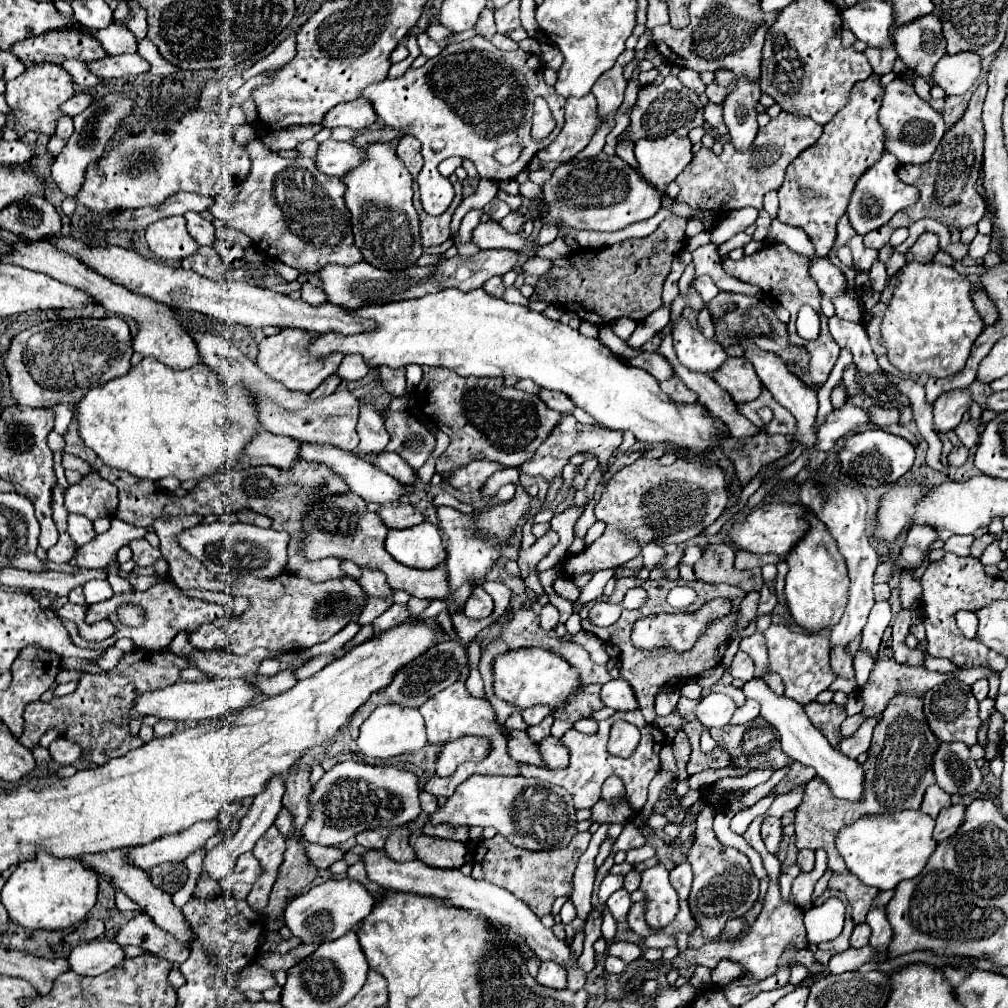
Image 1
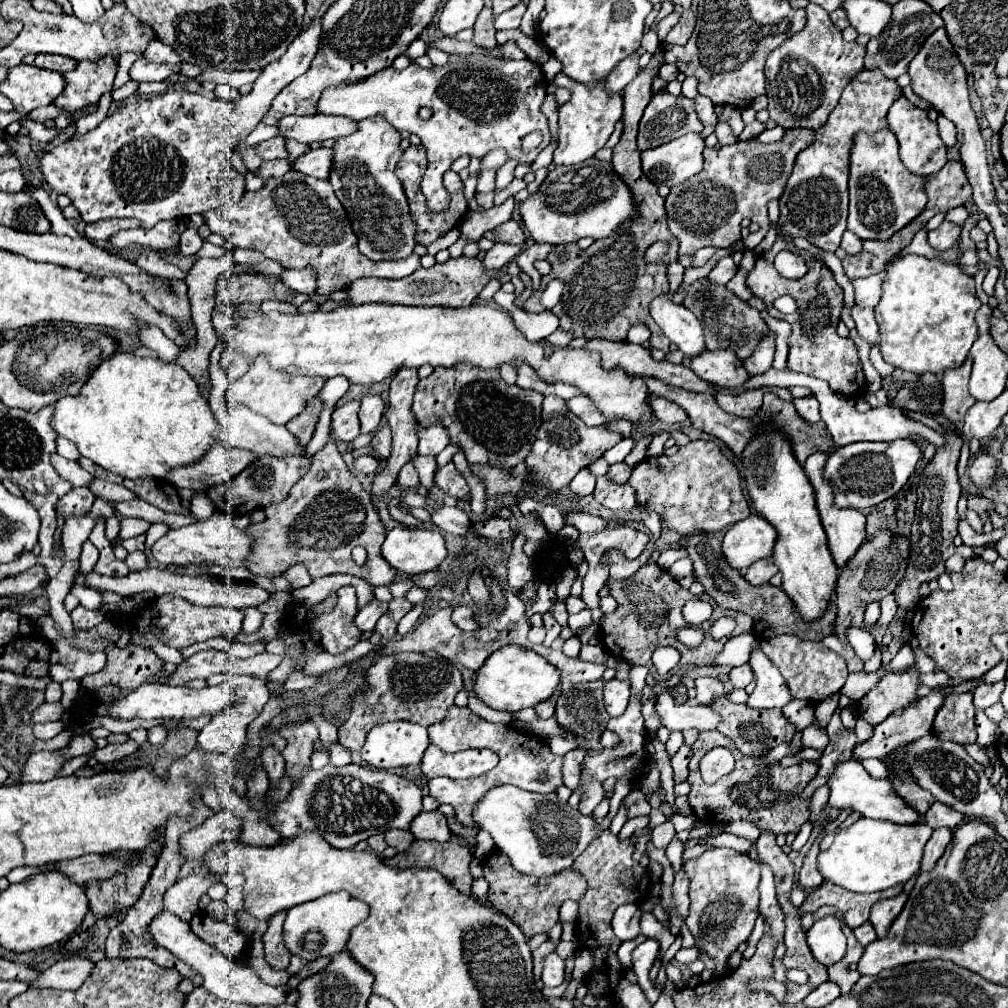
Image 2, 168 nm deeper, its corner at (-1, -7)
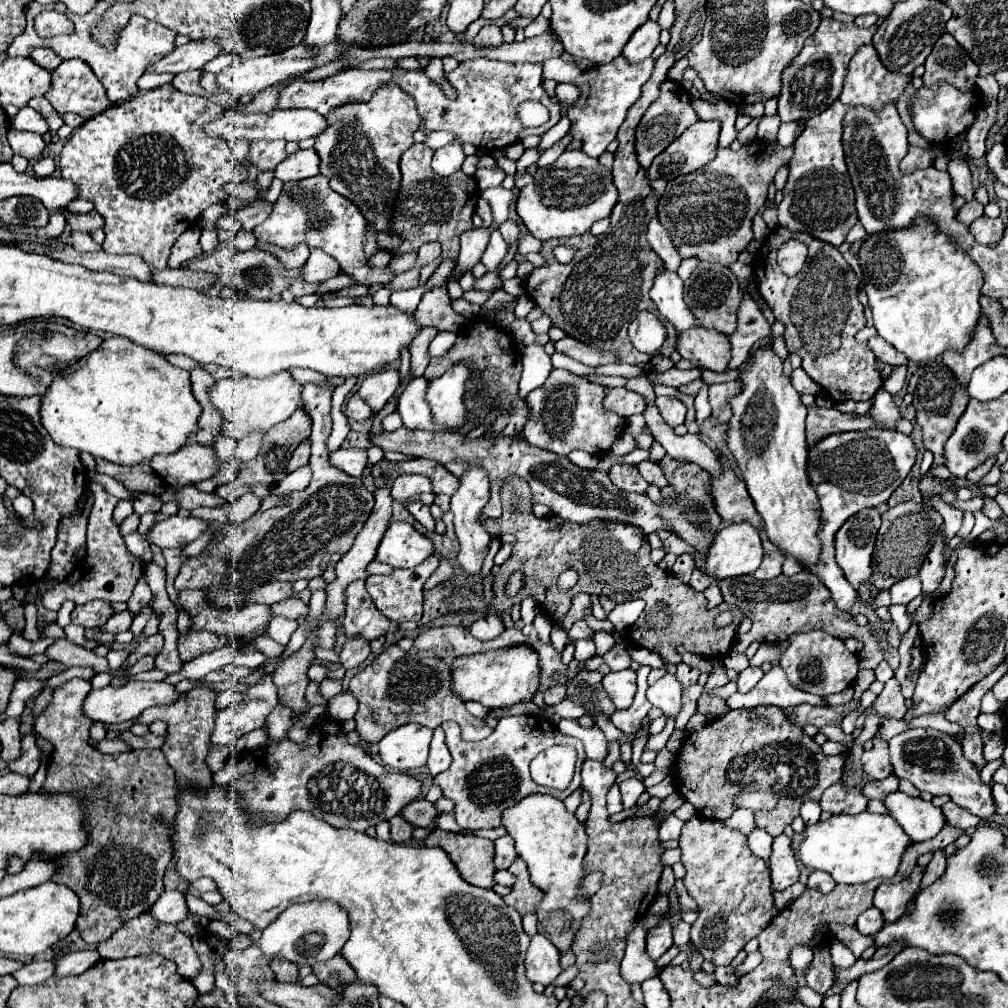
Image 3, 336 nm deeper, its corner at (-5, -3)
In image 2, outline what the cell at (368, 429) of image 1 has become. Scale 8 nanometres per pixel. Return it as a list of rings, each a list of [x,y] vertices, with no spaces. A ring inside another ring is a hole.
[[[367,395],[361,401],[359,409],[359,421],[361,421],[361,433],[373,433],[379,427],[379,421],[383,417],[385,403],[379,395]]]

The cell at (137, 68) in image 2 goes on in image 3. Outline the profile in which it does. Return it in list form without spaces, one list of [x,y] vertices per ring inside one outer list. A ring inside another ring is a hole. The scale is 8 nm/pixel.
[[[201,39],[189,41],[183,47],[177,47],[163,61],[153,63],[147,71],[151,73],[183,73],[191,69],[201,69],[205,63],[215,59],[221,53],[221,45],[217,39]]]

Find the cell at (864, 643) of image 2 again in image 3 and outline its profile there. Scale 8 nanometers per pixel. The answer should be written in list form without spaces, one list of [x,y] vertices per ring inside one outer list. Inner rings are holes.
[[[881,427],[865,431],[841,431],[835,435],[827,435],[813,447],[809,447],[807,477],[821,503],[819,541],[823,547],[819,561],[809,567],[809,571],[821,579],[821,583],[831,591],[835,605],[839,605],[839,609],[843,609],[845,613],[851,611],[851,605],[857,599],[857,591],[851,587],[851,583],[847,583],[843,571],[835,561],[835,533],[857,511],[885,503],[911,471],[915,455],[915,445],[909,435],[887,431]]]

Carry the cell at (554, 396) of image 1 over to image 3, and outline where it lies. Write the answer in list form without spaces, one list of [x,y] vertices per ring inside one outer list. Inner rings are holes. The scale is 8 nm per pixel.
[[[609,389],[607,397],[605,397],[605,407],[609,411],[615,411],[621,417],[631,417],[635,413],[643,413],[647,403],[643,399],[643,395],[629,391],[629,389]]]

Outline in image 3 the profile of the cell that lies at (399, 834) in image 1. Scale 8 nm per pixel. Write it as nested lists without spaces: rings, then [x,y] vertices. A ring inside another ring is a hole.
[[[397,815],[389,823],[391,823],[391,841],[395,841],[395,843],[407,843],[411,839],[413,825],[407,823],[403,817]]]

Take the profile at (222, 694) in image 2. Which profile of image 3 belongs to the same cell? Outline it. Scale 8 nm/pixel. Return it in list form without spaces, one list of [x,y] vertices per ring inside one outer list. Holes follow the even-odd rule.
[[[127,681],[125,685],[117,687],[103,687],[103,689],[91,689],[85,703],[83,703],[83,715],[87,715],[91,721],[101,721],[105,725],[113,723],[125,723],[137,715],[141,715],[143,709],[153,707],[153,705],[167,705],[179,699],[179,693],[175,691],[173,685],[161,681],[161,683],[151,683],[151,681]]]

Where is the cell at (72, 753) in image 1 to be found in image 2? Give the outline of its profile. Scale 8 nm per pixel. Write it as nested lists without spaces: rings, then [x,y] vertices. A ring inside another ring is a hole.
[[[37,751],[31,753],[25,769],[21,773],[21,783],[25,781],[49,781],[55,779],[59,775],[59,771],[63,769],[65,763],[69,763],[71,759],[65,757],[61,751]]]

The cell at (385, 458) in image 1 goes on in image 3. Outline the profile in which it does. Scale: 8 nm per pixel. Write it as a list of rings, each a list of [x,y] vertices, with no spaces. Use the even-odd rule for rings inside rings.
[[[341,447],[331,453],[331,465],[351,477],[361,477],[363,469],[367,467],[367,451]]]

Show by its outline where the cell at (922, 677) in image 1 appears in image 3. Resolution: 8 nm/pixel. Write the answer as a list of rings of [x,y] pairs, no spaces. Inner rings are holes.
[[[895,677],[885,683],[883,693],[875,701],[875,709],[881,717],[883,715],[889,715],[893,719],[903,719],[905,717],[907,707],[905,707],[905,699],[901,695],[901,685],[897,683]]]

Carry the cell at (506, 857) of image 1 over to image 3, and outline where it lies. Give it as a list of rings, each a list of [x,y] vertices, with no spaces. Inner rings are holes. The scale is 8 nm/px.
[[[519,857],[511,867],[509,871],[517,877],[517,883],[513,885],[513,891],[503,897],[507,905],[515,907],[521,915],[527,915],[527,913],[535,913],[535,903],[539,903],[539,899],[543,897],[543,893],[531,885],[529,881],[529,871],[525,869],[525,861]]]

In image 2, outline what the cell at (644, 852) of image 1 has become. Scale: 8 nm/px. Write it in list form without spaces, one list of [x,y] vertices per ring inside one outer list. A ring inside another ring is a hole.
[[[665,821],[663,825],[659,825],[659,827],[653,829],[653,833],[651,833],[651,841],[653,841],[653,845],[655,845],[657,849],[665,849],[665,847],[669,845],[669,841],[673,839],[673,835],[675,835],[673,825],[671,825],[669,821]]]

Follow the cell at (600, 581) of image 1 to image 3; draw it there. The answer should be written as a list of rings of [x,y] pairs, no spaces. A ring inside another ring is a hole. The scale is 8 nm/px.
[[[579,639],[575,643],[575,661],[579,663],[579,667],[593,655],[595,655],[595,643],[591,639]]]

